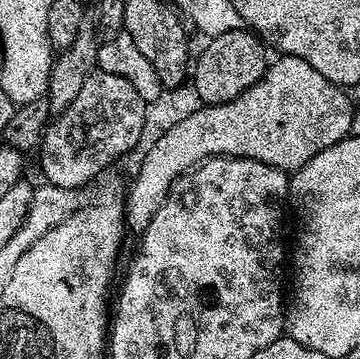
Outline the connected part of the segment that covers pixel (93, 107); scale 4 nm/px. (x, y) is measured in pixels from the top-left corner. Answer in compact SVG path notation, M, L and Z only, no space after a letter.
M93 72L78 88L78 96L43 131L38 143L43 181L49 186L80 188L87 178L98 177L119 154L128 154L139 144L148 118L144 110L146 103L122 76Z

